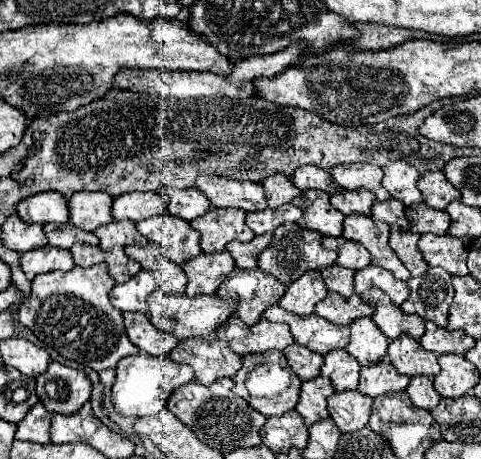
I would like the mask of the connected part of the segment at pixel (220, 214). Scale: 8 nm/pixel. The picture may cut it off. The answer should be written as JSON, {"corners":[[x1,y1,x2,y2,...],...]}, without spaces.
{"corners":[[211,209,199,219,191,221,191,227,201,235,201,249,205,253,223,251,233,239,251,241,251,233,245,225,245,213,241,209]]}

